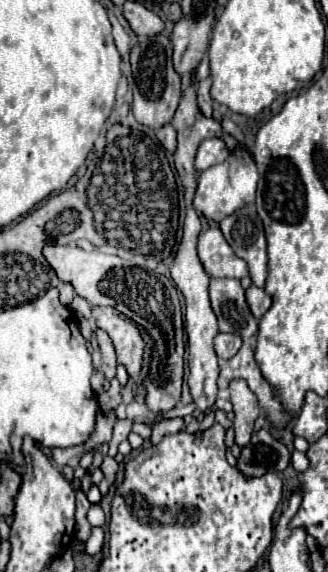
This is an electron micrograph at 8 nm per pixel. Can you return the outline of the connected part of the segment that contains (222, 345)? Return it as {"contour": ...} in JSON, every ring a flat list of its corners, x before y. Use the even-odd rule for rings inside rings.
{"contour":[[218,333,214,339,214,345,216,345,216,355,220,359,230,359,242,347,242,339,232,333]]}

